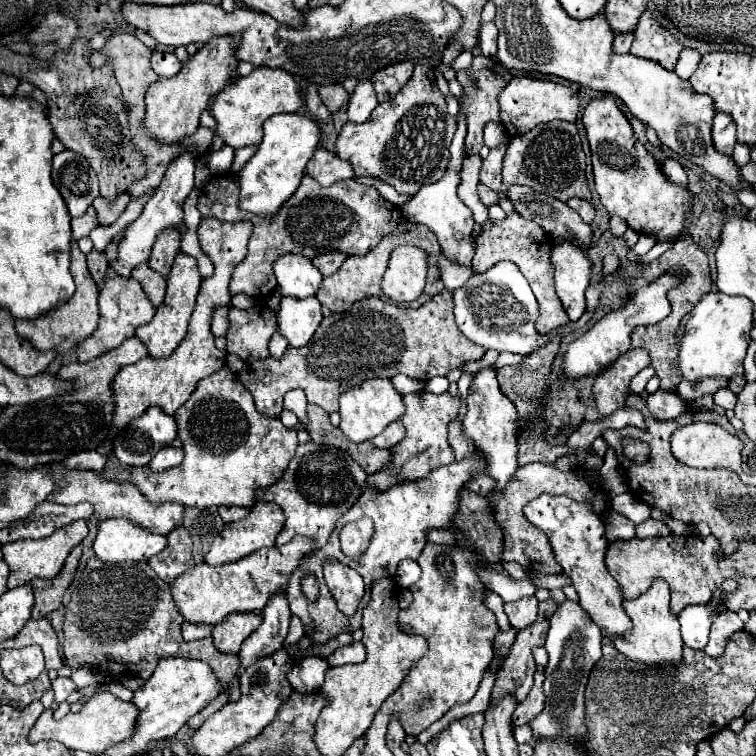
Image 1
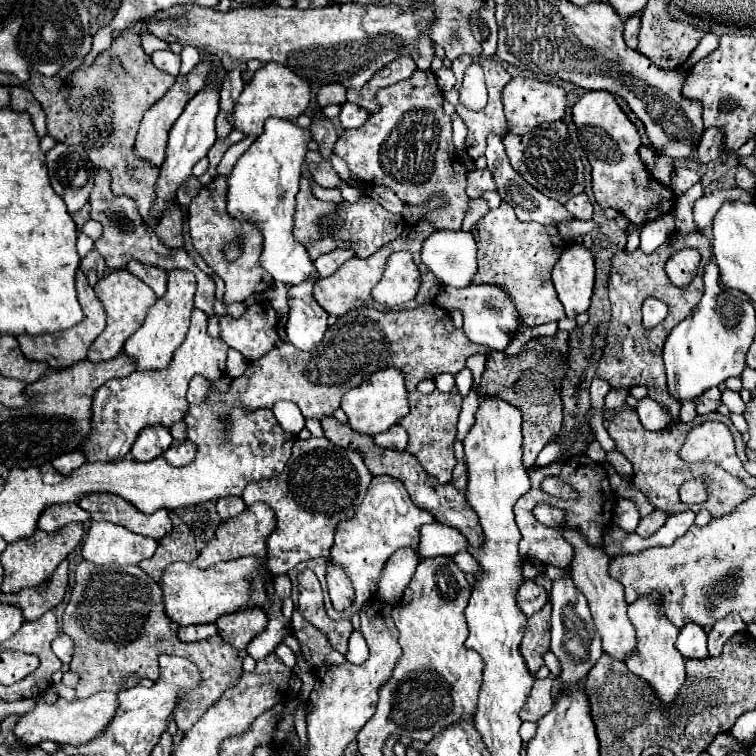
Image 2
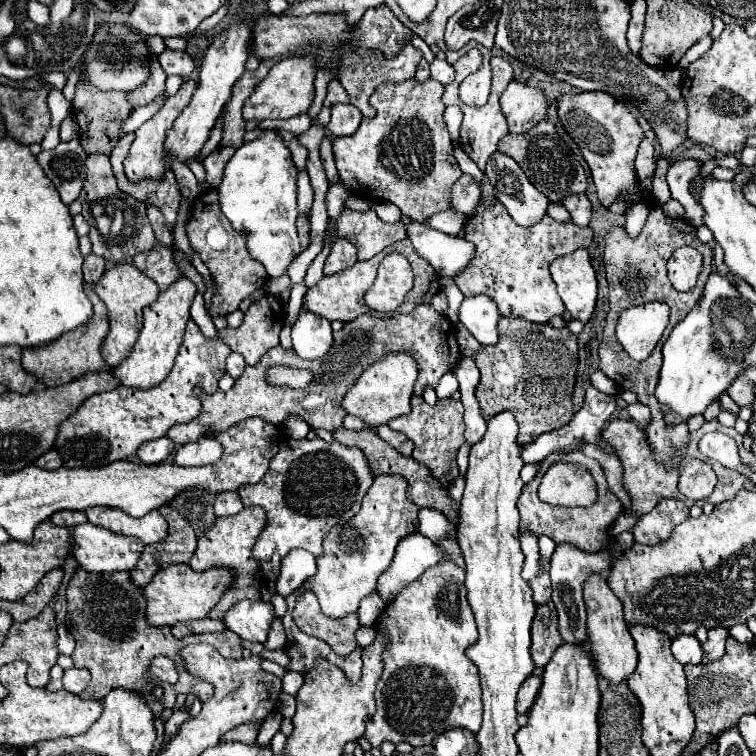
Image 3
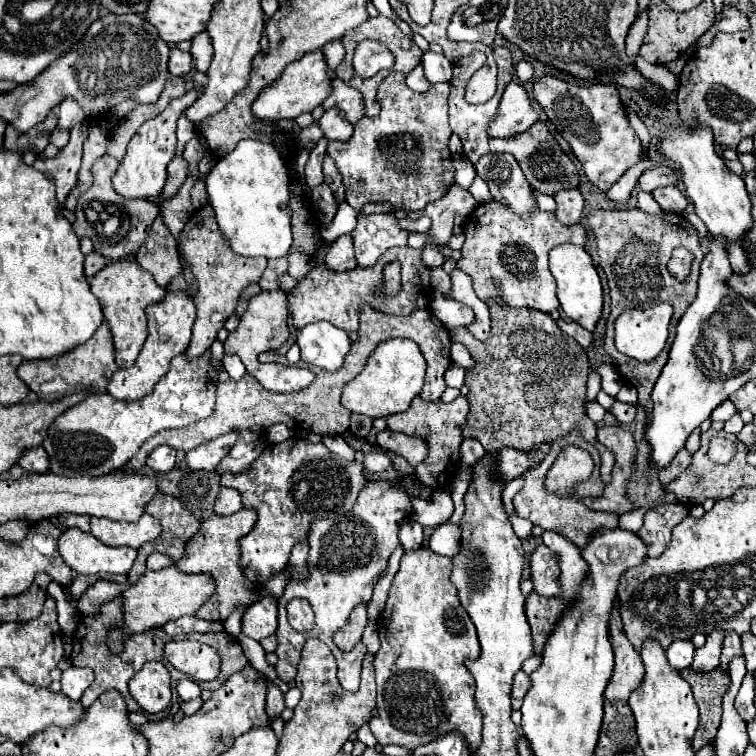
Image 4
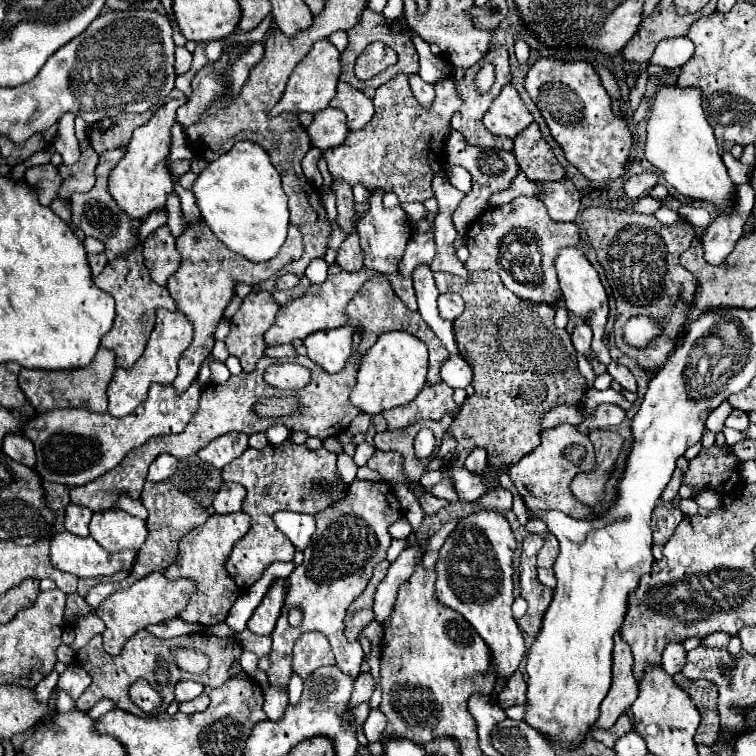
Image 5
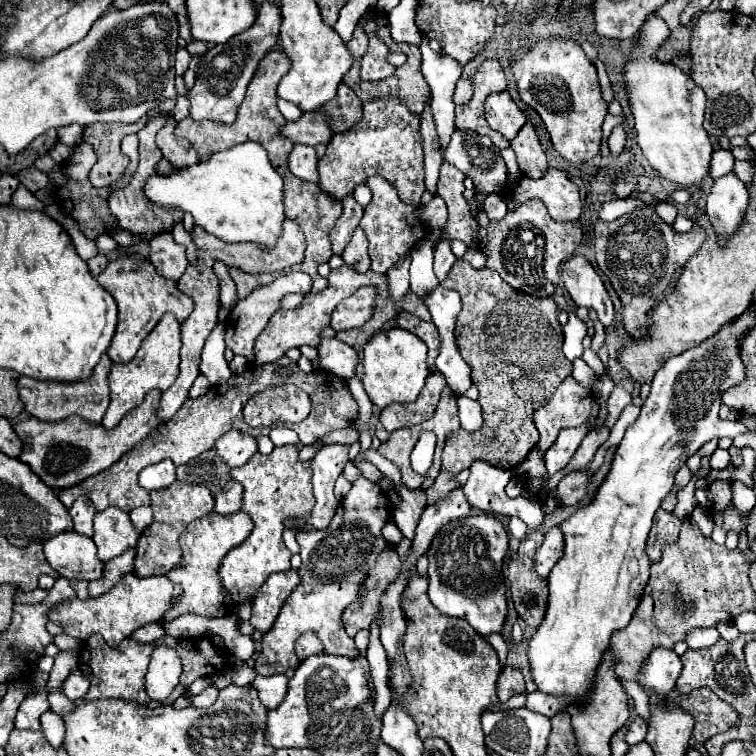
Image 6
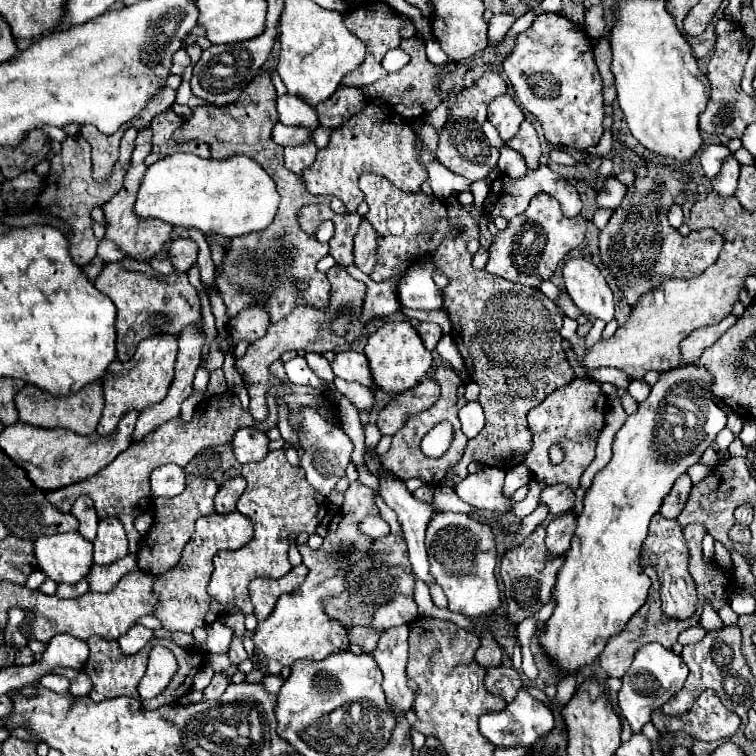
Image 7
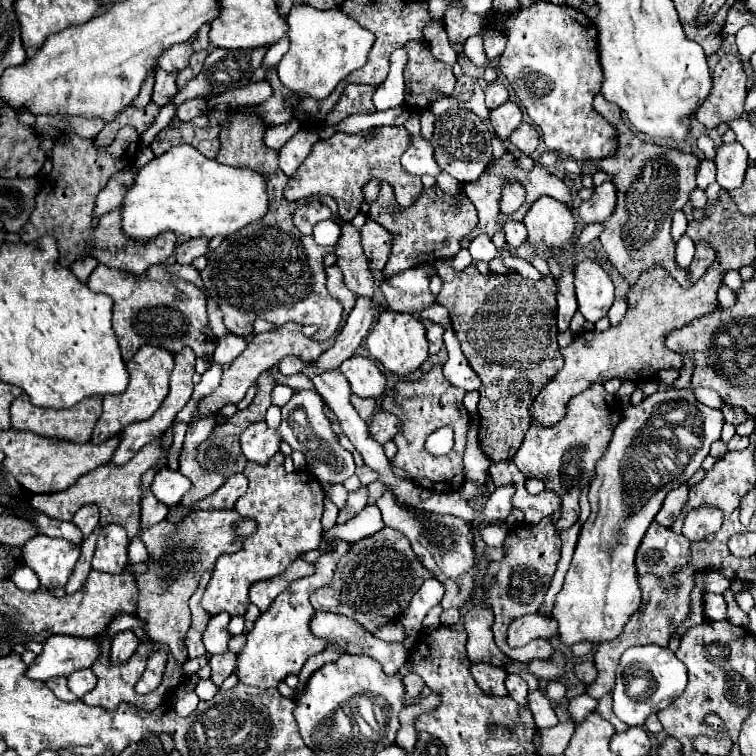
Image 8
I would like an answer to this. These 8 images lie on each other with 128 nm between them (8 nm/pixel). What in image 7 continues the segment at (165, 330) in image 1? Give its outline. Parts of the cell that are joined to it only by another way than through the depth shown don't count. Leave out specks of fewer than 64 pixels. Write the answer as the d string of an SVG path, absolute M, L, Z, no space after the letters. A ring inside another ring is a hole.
M162 334L162 336L152 336L146 338L138 344L136 354L132 356L132 360L128 362L120 362L114 360L112 368L108 370L108 378L104 378L102 382L102 390L104 390L104 412L100 418L100 424L96 428L96 432L100 436L108 436L120 422L120 418L126 412L142 412L146 408L156 406L158 402L162 402L168 394L170 382L172 382L172 370L174 370L174 360L176 360L176 352L178 352L178 342L174 336Z

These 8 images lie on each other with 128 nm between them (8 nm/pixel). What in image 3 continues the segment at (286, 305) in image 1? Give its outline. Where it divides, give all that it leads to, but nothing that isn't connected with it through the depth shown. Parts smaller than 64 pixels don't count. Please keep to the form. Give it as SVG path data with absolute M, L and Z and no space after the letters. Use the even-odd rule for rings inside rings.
M326 242L324 244L324 248L322 248L322 252L314 258L314 262L310 264L310 268L308 268L308 272L306 272L306 278L304 278L304 282L306 282L306 286L314 286L314 284L318 284L320 280L322 280L322 268L324 268L324 262L326 262L326 258L328 258L328 254L330 254L330 250L332 250L332 244L334 242ZM302 308L292 328L294 352L304 360L316 360L326 356L332 344L334 344L334 336L330 322Z

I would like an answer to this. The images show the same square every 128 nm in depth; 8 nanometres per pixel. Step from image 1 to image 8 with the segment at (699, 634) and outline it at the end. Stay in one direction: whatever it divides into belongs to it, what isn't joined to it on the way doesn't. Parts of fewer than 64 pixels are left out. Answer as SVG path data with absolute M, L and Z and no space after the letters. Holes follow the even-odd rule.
M644 644L628 648L616 668L616 686L612 692L614 714L628 726L642 726L650 714L668 708L686 688L686 666L670 648Z

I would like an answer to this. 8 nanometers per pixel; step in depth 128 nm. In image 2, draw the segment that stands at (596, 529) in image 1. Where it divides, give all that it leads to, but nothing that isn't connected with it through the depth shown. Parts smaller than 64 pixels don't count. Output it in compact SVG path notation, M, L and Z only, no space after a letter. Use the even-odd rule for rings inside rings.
M538 504L538 506L534 508L534 516L536 516L542 524L558 526L558 524L562 524L564 512L562 512L562 510L556 510L556 508L550 508L550 506L546 506L546 504ZM566 532L564 536L574 546L574 560L570 564L572 580L584 592L584 596L588 600L594 626L596 626L596 630L600 632L600 638L602 638L602 648L614 660L624 662L636 648L636 632L634 632L632 622L626 616L626 606L628 604L624 600L624 586L608 576L608 562L610 560L608 560L608 556L604 554L602 548L588 546L580 532Z

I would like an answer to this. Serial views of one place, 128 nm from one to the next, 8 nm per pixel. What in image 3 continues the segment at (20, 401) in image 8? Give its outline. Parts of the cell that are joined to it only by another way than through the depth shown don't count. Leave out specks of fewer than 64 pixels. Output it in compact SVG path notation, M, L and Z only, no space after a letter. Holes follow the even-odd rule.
M84 284L84 288L86 288L90 302L94 304L92 320L84 328L76 328L76 330L60 336L60 340L56 340L44 348L24 348L24 352L22 352L22 368L28 374L36 376L44 386L60 386L60 384L68 384L68 382L72 382L72 380L88 374L88 372L110 372L112 370L102 356L102 342L110 330L106 306L94 294L92 284Z

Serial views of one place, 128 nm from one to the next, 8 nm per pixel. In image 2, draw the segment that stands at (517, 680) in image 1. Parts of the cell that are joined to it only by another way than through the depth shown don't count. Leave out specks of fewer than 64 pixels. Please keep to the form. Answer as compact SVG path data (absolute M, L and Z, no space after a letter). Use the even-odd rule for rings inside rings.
M550 602L540 610L536 612L536 616L530 616L528 618L528 630L524 634L524 640L520 644L520 652L526 660L526 666L528 670L534 674L540 666L544 666L544 660L542 660L542 654L550 652L548 648L548 628L550 628L550 612L552 612L552 606Z

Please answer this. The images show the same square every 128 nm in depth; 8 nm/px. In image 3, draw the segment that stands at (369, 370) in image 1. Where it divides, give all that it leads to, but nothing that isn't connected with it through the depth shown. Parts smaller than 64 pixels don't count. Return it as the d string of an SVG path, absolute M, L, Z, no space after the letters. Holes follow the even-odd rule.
M420 304L414 308L412 314L398 314L392 318L376 318L372 314L362 314L356 320L346 322L340 332L334 332L334 344L328 356L320 360L302 360L296 356L296 352L284 350L282 346L268 350L254 368L246 366L244 374L234 380L234 386L228 392L218 390L212 396L204 396L202 414L188 424L178 424L176 428L170 428L168 438L176 446L184 446L208 434L226 432L236 422L254 418L254 416L268 420L270 424L276 424L276 426L284 424L288 416L298 416L312 430L324 428L332 432L336 428L342 428L342 420L346 416L346 410L340 406L344 394L352 388L352 384L370 364L374 364L384 354L394 352L394 350L404 350L418 360L420 376L414 386L414 396L424 396L424 390L428 386L436 388L438 380L446 372L450 372L460 360L460 348L456 342L456 326L446 316L438 314L430 304ZM272 364L306 368L314 374L314 380L304 390L288 390L288 388L270 386L264 374L266 374L266 368Z

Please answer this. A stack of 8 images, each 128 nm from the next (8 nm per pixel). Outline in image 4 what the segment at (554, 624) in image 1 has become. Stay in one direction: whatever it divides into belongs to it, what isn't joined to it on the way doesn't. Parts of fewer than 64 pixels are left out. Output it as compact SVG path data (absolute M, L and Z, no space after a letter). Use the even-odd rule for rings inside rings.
M542 532L542 540L548 548L552 548L560 556L560 584L562 584L562 600L566 604L572 602L582 578L588 572L588 564L582 560L578 548L564 536L558 536L558 532Z

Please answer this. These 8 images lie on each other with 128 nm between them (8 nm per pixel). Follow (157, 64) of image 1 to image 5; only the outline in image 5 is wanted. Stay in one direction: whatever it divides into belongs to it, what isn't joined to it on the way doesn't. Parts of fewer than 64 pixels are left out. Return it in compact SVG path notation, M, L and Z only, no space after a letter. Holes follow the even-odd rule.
M176 48L176 74L184 74L190 70L192 54L186 48Z

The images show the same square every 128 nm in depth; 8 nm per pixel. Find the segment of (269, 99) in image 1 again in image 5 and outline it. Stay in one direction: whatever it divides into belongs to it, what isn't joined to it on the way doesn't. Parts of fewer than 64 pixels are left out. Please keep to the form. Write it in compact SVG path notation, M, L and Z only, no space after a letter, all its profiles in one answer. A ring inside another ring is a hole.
M328 38L316 42L312 46L312 50L304 56L304 60L294 68L294 72L286 84L286 90L282 94L282 100L274 106L272 114L280 114L280 112L312 112L314 114L314 112L328 108L328 104L336 92L340 70L342 70L340 52L336 50L336 46Z

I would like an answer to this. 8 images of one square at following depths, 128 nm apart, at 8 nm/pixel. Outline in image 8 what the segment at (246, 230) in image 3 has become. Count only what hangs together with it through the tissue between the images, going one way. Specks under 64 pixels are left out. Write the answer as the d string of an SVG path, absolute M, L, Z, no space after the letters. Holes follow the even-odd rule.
M184 144L184 146L172 146L166 154L150 160L146 166L142 166L134 178L134 182L126 188L124 200L122 200L122 232L130 240L136 242L148 242L164 232L174 232L182 238L214 238L214 236L230 236L238 230L242 230L250 222L258 222L266 210L268 210L268 196L266 196L266 182L260 174L248 170L248 168L232 168L224 166L216 160L210 160L202 156L196 148Z

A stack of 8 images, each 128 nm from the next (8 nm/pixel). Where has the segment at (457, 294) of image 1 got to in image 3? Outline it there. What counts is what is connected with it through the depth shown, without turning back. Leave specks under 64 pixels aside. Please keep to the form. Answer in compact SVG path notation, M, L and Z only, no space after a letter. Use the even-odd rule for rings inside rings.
M486 296L466 298L458 310L458 322L464 324L484 346L498 342L498 318L500 312L496 304Z

